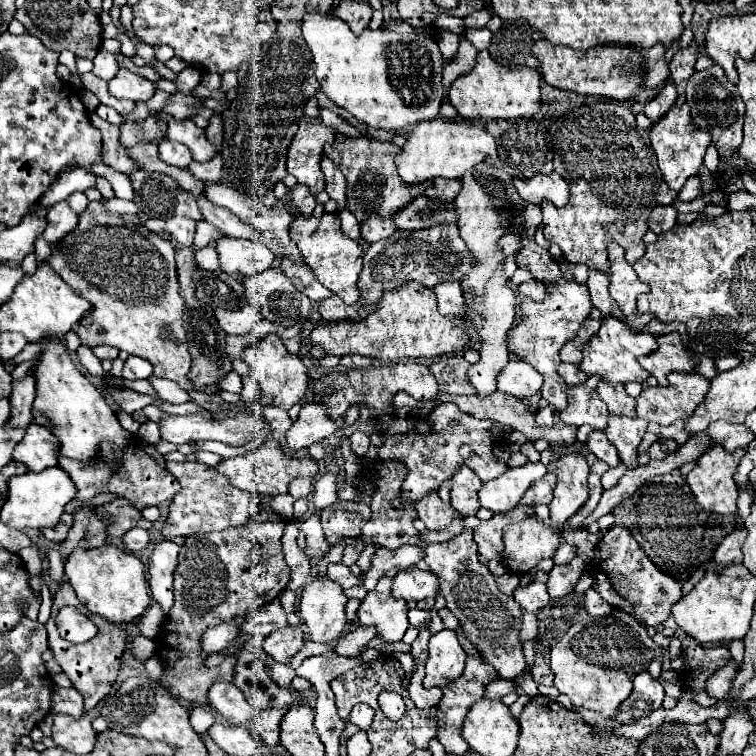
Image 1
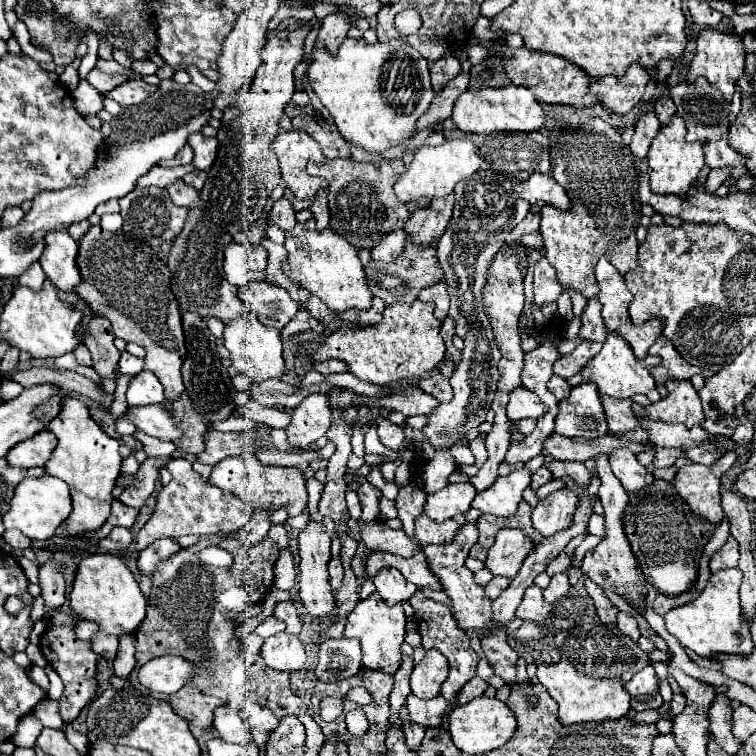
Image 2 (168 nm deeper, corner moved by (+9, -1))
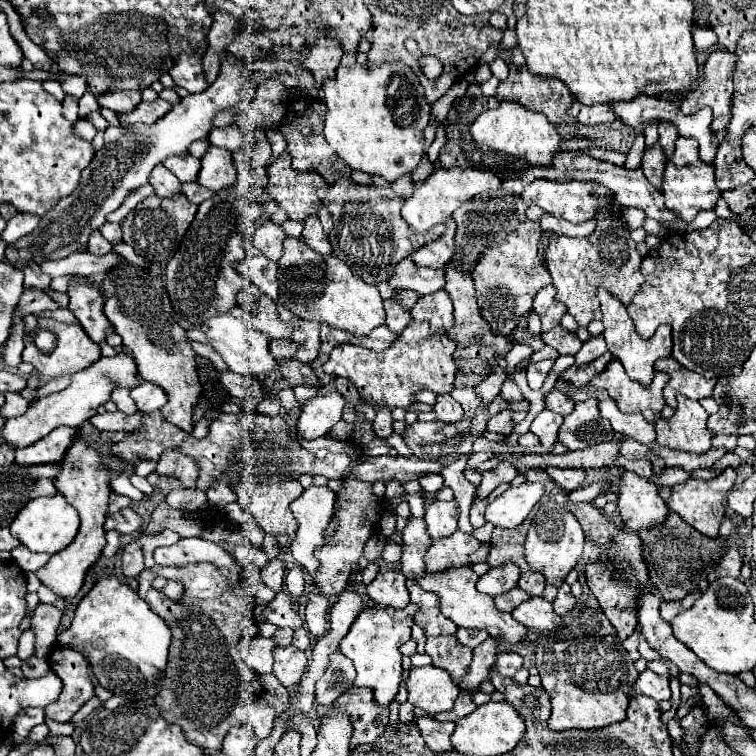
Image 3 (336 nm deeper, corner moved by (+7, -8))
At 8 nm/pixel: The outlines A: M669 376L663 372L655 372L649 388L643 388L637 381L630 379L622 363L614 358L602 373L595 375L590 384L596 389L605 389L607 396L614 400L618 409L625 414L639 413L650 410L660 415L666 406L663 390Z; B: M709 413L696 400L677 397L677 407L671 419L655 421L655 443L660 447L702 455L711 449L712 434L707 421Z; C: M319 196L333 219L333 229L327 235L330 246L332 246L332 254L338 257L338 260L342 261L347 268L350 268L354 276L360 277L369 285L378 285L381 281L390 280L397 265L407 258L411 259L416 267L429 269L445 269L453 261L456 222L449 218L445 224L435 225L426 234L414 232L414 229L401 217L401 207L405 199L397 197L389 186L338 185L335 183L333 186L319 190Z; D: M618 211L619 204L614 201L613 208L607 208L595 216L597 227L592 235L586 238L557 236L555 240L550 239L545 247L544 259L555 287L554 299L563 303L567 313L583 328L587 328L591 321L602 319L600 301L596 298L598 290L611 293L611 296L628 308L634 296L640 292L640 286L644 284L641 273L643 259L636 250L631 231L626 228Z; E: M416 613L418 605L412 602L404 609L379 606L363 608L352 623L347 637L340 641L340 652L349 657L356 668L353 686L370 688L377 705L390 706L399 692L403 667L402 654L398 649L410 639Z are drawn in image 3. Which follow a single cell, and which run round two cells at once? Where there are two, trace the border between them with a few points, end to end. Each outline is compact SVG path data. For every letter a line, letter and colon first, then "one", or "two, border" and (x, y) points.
A: one
B: one
C: two, border (445, 224), (445, 230), (439, 237), (418, 248), (409, 258)
D: one
E: one

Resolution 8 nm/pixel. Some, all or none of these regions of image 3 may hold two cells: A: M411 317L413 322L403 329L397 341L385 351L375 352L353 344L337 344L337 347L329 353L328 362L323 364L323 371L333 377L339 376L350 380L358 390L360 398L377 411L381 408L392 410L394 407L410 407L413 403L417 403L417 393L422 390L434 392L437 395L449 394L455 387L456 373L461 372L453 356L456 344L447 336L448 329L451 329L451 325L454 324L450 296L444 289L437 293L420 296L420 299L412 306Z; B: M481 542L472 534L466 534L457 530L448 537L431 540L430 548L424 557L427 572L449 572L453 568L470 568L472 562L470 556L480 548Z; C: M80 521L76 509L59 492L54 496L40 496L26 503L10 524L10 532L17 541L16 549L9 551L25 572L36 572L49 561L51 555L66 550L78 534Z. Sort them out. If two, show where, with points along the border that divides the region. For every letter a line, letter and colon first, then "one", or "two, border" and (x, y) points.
A: two, border (413, 322), (424, 321), (434, 334), (446, 333)
B: one
C: two, border (19, 544), (23, 544), (32, 551), (46, 552), (50, 555)

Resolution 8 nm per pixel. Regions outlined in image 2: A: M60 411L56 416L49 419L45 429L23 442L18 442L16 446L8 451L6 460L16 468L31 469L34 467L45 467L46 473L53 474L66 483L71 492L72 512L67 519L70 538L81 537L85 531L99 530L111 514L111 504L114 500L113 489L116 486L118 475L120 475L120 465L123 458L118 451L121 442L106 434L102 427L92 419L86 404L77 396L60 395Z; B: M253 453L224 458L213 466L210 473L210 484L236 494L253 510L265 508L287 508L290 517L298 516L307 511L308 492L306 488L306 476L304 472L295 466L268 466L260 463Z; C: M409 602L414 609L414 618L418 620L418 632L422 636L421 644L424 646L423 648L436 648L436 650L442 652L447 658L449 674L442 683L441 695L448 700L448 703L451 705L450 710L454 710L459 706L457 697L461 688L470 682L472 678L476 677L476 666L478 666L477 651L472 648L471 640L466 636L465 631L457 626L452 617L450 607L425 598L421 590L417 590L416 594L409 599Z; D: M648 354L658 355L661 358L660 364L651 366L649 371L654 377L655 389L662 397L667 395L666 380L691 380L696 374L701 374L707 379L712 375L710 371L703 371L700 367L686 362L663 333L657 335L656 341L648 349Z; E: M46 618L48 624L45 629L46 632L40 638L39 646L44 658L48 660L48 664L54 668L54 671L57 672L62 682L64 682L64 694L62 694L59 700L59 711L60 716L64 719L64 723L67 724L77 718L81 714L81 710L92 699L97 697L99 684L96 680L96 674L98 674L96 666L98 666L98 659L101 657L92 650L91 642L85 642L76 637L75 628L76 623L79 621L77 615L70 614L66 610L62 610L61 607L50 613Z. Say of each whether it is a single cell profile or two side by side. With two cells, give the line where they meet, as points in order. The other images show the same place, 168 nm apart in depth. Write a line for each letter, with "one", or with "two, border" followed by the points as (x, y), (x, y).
A: two, border (44, 429), (47, 429), (56, 439), (56, 444), (45, 462), (45, 466)
B: one
C: one
D: one
E: one

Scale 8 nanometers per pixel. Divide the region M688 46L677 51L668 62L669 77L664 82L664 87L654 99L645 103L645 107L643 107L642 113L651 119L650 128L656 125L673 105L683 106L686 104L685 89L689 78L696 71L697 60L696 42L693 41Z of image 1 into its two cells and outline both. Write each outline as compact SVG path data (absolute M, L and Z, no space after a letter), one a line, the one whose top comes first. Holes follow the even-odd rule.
M693 41L688 46L689 47L683 50L677 51L675 56L668 62L669 77L667 78L667 81L676 85L678 96L674 105L677 106L686 104L685 89L688 85L689 78L693 75L693 72L696 71L696 42Z
M666 81L661 92L654 99L645 103L642 113L645 113L646 117L651 119L650 128L656 125L667 114L667 111L675 104L677 96L676 85Z

